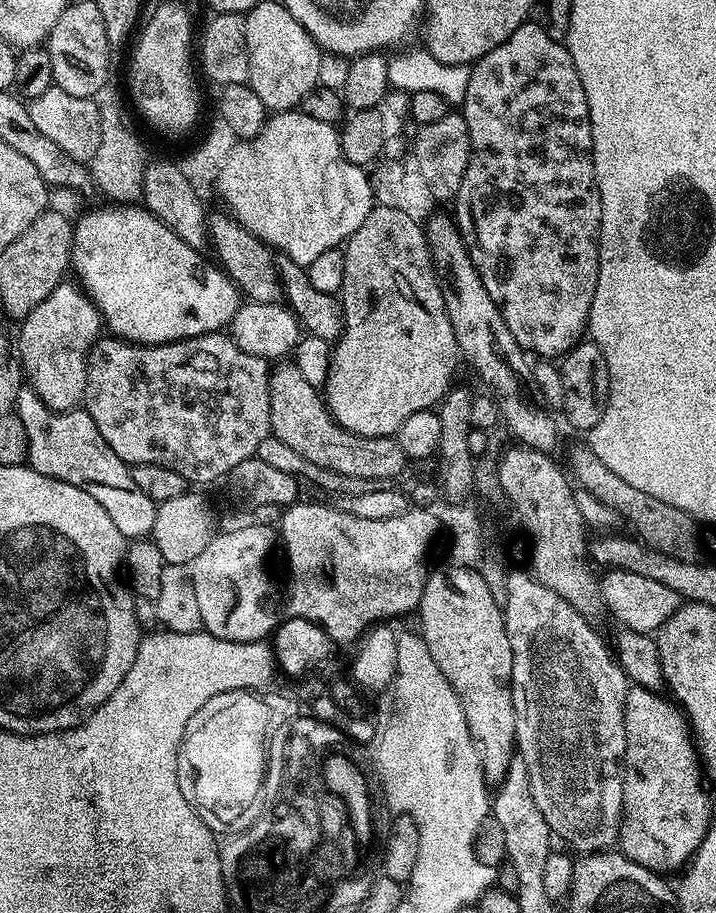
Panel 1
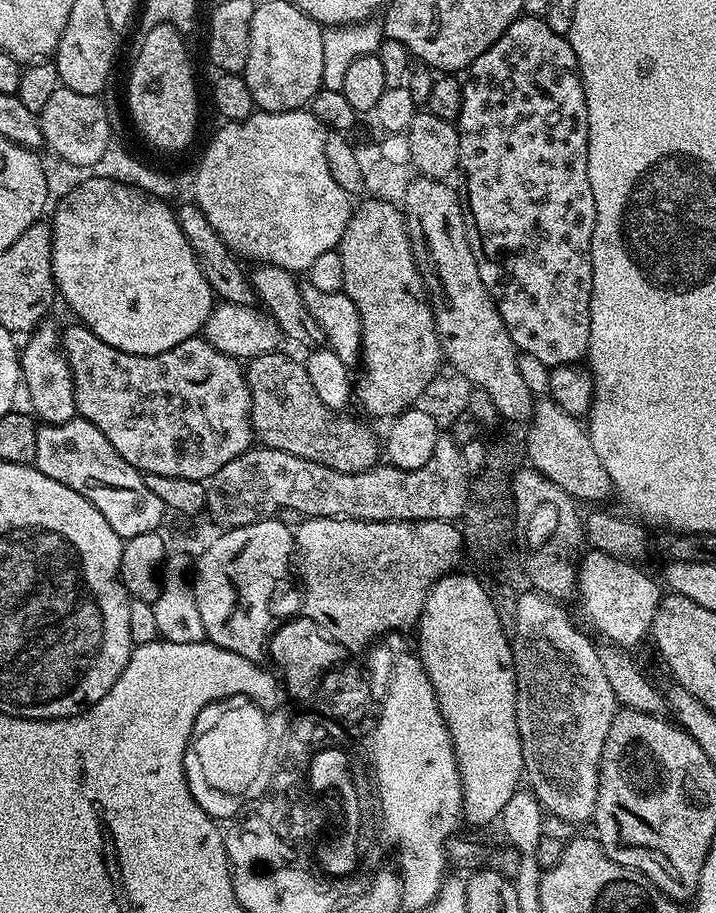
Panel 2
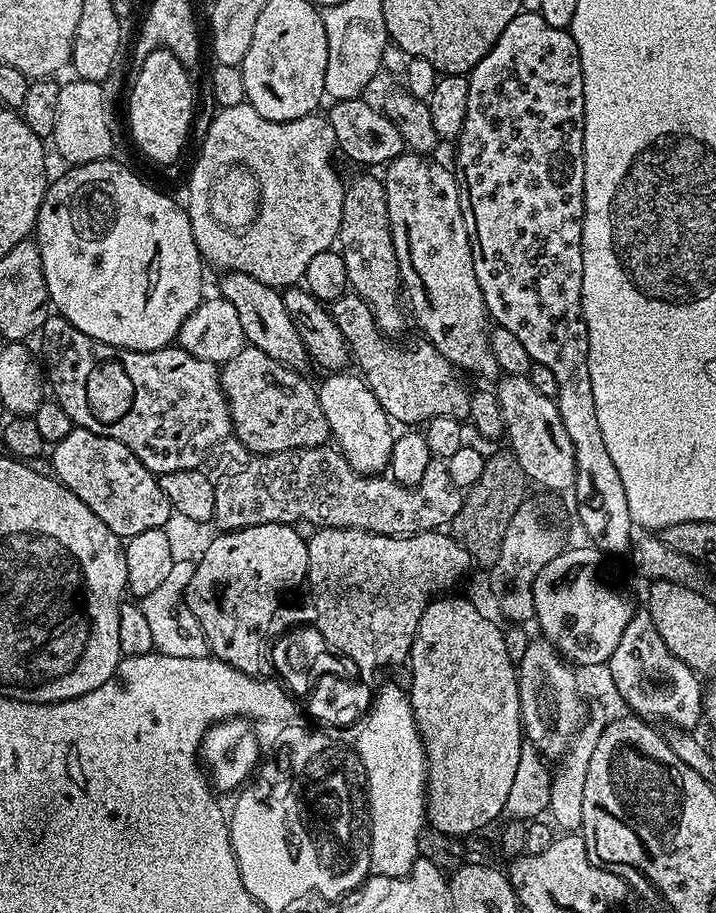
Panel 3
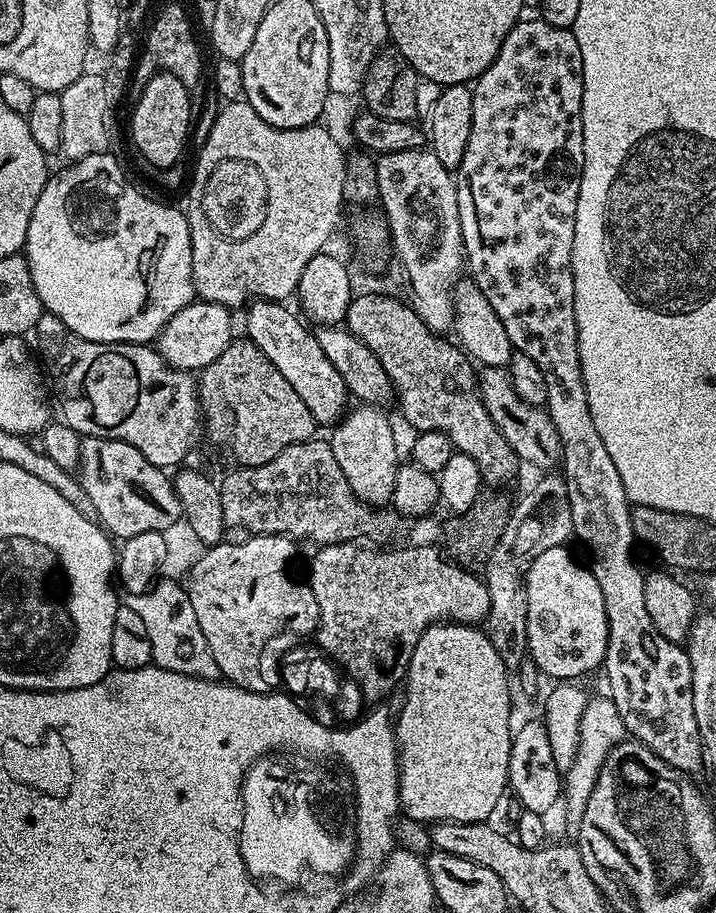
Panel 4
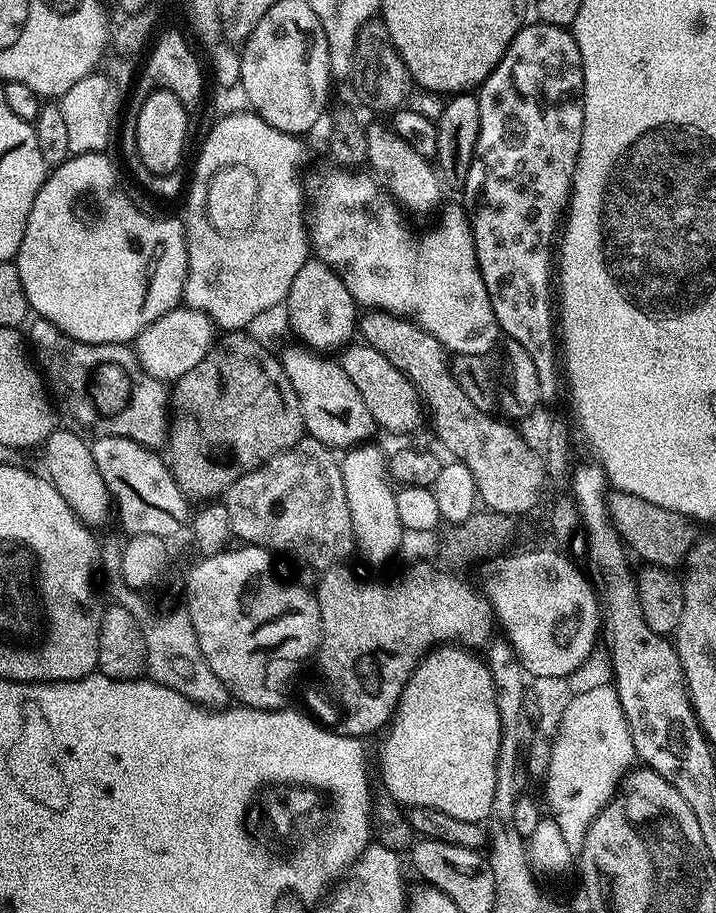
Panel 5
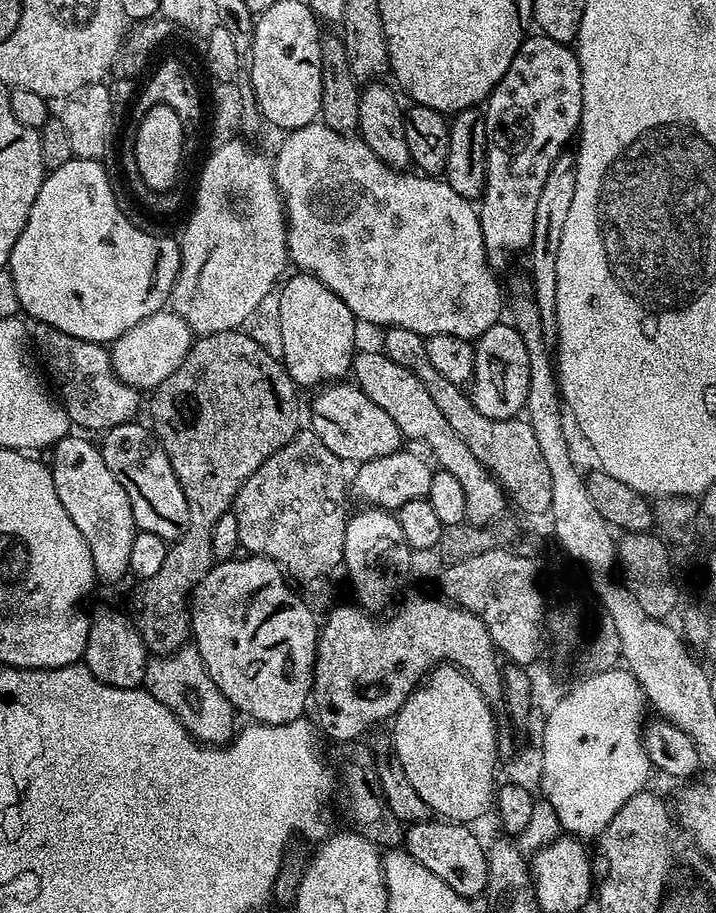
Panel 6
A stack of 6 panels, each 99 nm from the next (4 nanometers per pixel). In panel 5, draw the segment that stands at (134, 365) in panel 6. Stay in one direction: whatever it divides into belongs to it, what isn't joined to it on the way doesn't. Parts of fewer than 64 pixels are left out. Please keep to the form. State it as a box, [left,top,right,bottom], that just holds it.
[134,306,214,382]

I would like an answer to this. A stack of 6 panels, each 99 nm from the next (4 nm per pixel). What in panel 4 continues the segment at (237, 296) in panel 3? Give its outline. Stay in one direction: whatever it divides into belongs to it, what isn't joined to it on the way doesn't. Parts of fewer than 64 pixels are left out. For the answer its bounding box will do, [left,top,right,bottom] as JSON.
[244,299,349,425]

